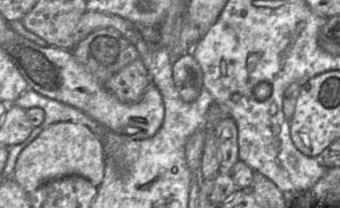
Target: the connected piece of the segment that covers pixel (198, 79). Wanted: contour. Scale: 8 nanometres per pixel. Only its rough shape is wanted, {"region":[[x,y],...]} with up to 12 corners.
{"region":[[191,52],[174,59],[172,77],[185,102],[194,101],[203,73]]}

